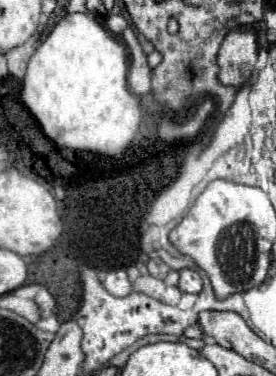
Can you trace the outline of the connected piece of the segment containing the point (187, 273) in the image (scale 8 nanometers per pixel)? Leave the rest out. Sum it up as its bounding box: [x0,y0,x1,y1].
[178,270,202,294]

